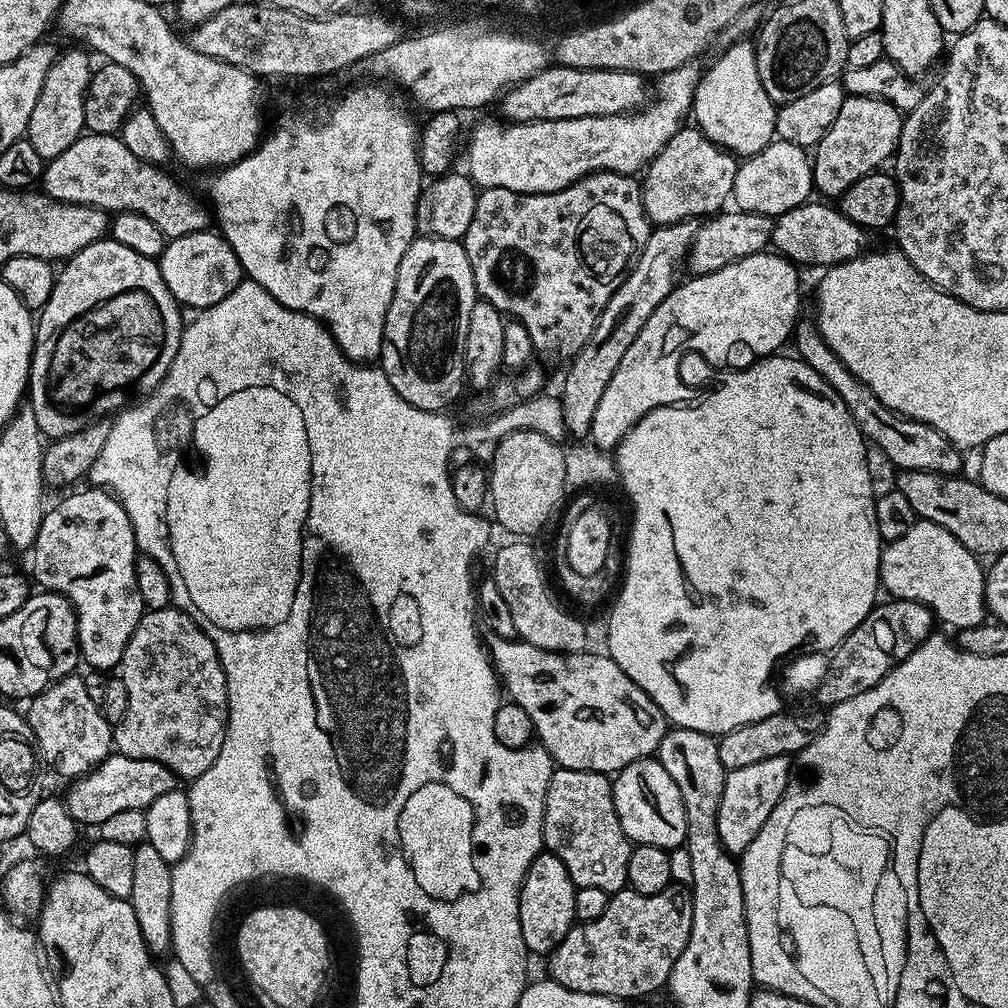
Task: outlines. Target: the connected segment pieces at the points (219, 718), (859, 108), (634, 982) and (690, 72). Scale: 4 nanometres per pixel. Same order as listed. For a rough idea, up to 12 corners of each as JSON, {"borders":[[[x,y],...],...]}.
{"borders":[[[145,611],[115,751],[195,780],[228,729],[214,642]],[[845,95],[816,143],[812,183],[839,198],[893,159],[904,116]],[[624,887],[577,922],[547,975],[631,1002],[667,985],[692,893]],[[661,72],[643,108],[468,140],[480,190],[557,192],[639,173],[685,127],[702,75]]]}

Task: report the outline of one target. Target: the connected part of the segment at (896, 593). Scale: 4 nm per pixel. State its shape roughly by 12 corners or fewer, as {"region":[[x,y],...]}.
{"region":[[917,519],[880,554],[880,583],[952,630],[983,624],[976,553]]}

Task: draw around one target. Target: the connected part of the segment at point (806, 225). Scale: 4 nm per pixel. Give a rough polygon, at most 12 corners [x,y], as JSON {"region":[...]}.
{"region":[[839,207],[775,217],[771,247],[820,270],[863,256],[869,233]]}

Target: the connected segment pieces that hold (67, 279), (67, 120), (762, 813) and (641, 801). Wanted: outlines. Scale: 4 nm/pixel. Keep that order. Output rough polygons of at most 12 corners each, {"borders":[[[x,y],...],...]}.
{"borders":[[[111,238],[63,261],[27,399],[49,441],[148,396],[185,321]],[[80,50],[47,72],[26,133],[46,162],[83,133],[91,73]],[[779,756],[725,775],[718,838],[742,853],[776,810],[793,761]],[[659,759],[627,764],[612,801],[633,845],[687,841],[686,810]]]}

